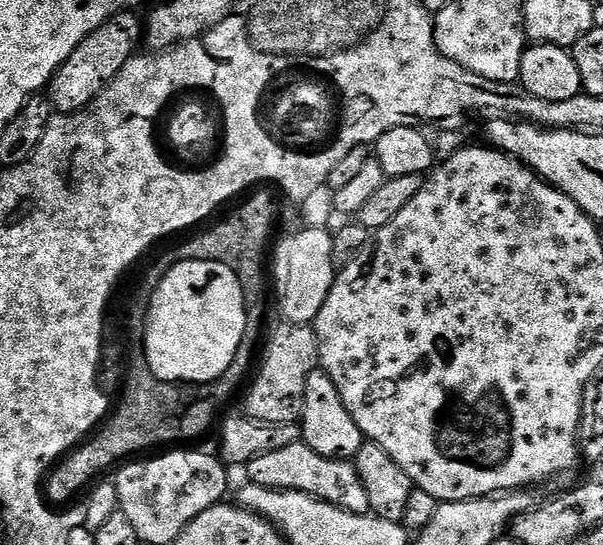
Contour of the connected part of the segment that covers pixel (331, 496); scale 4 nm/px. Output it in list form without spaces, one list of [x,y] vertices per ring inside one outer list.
[[[302,441],[251,459],[246,464],[246,471],[251,482],[275,491],[301,491],[350,513],[366,515],[370,512],[370,497],[366,495],[366,485],[362,485],[362,477],[358,477],[355,466],[346,459],[322,457]]]

